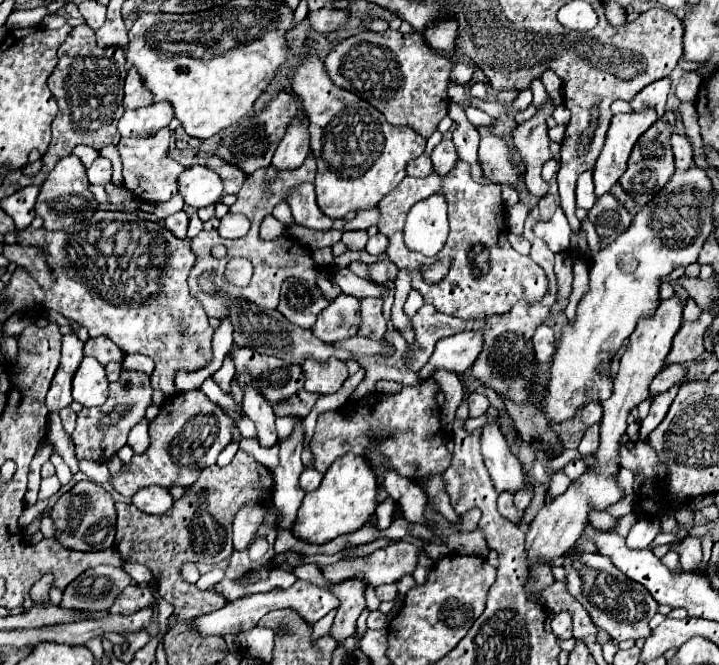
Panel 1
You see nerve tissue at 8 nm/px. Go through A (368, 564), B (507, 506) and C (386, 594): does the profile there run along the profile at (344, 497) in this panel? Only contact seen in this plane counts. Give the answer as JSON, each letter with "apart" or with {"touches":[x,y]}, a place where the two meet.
{"A":"apart","B":"apart","C":"apart"}

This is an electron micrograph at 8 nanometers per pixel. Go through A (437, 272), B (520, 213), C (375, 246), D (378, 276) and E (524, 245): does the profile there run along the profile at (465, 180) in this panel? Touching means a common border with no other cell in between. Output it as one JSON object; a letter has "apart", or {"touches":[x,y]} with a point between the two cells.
{"A":{"touches":[434,263]},"B":{"touches":[505,221]},"C":{"touches":[386,240]},"D":{"touches":[393,263]},"E":{"touches":[513,247]}}

